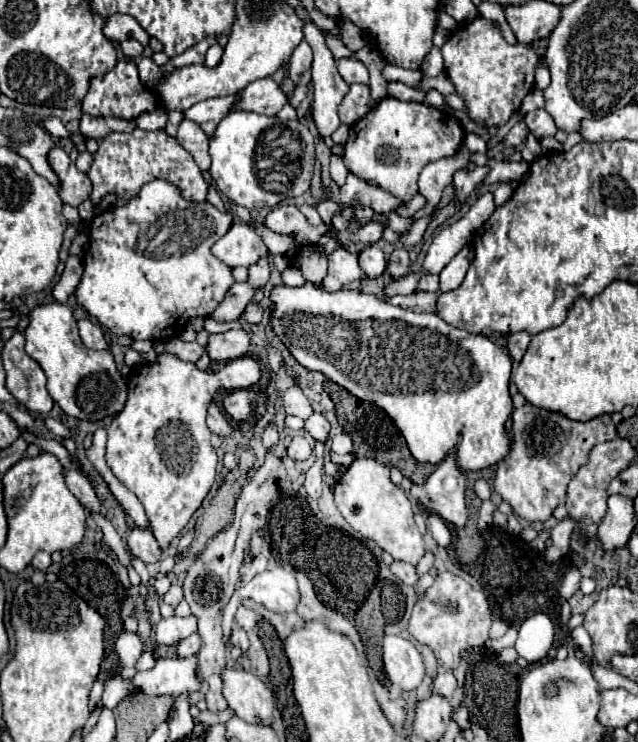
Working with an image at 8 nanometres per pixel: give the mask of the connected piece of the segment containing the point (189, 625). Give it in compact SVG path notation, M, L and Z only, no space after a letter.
M194 614L190 616L170 616L160 620L160 624L156 626L156 644L168 644L174 646L180 640L188 638L192 632L198 630L198 620Z

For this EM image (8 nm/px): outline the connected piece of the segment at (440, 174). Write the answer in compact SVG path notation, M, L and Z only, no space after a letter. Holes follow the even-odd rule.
M462 146L454 156L434 160L422 168L420 178L418 178L418 188L420 188L420 194L426 196L427 205L414 214L414 221L432 212L434 206L440 202L444 188L448 184L452 184L452 174L470 162L468 156L470 156L468 148ZM434 196L438 196L438 198L434 198Z

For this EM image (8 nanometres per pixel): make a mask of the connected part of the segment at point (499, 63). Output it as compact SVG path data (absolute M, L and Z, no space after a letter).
M478 16L470 24L460 26L448 38L448 42L442 46L446 76L454 82L458 94L464 98L464 102L468 106L468 112L454 112L454 116L458 120L462 120L464 116L470 116L472 120L476 120L480 124L486 124L486 126L504 126L510 120L510 116L520 108L522 98L532 90L534 70L540 64L546 64L544 54L546 54L546 40L540 40L538 48L530 48L528 44L514 44L512 46L502 38L502 32L492 26L492 20L486 20L482 16Z

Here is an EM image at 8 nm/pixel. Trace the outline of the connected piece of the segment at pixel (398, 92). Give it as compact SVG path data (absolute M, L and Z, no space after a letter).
M388 82L388 94L398 100L414 100L414 102L422 102L426 98L426 92L414 90L402 82Z

